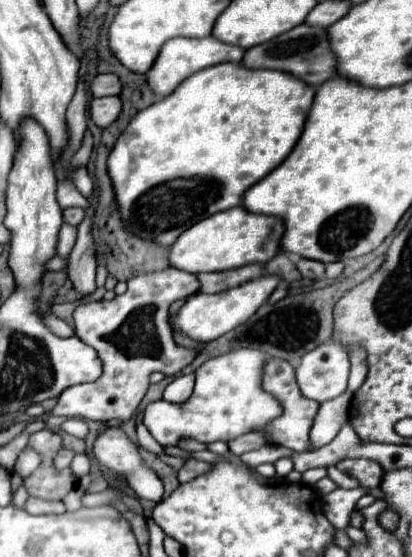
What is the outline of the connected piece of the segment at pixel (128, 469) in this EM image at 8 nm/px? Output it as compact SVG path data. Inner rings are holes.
M108 428L104 434L100 434L94 444L94 454L102 466L122 472L138 498L162 500L162 481L150 468L144 466L138 448L128 440L128 436L120 428Z

